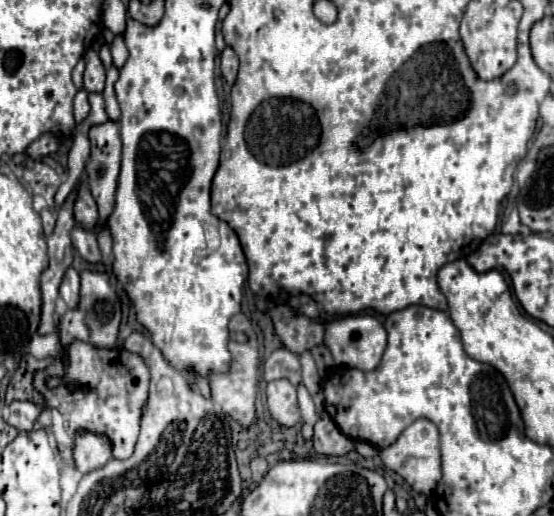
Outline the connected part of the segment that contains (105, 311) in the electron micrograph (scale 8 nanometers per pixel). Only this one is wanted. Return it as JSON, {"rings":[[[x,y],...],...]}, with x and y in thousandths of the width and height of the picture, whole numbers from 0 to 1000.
{"rings":[[[148,525],[144,529],[144,583],[137,599],[123,599],[108,614],[108,669],[112,669],[112,696],[123,707],[123,672],[130,661],[152,661],[177,676],[213,676],[213,630],[217,630],[217,583],[209,564],[195,548],[191,529],[173,525]]]}

